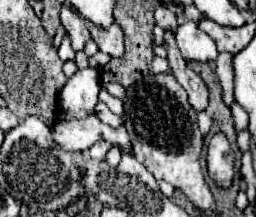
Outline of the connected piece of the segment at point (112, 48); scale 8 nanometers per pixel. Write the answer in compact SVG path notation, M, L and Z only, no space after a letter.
M84 19L86 28L90 30L92 40L98 44L98 48L112 58L120 58L124 54L124 32L122 28L114 22L110 28L96 28L92 22Z

